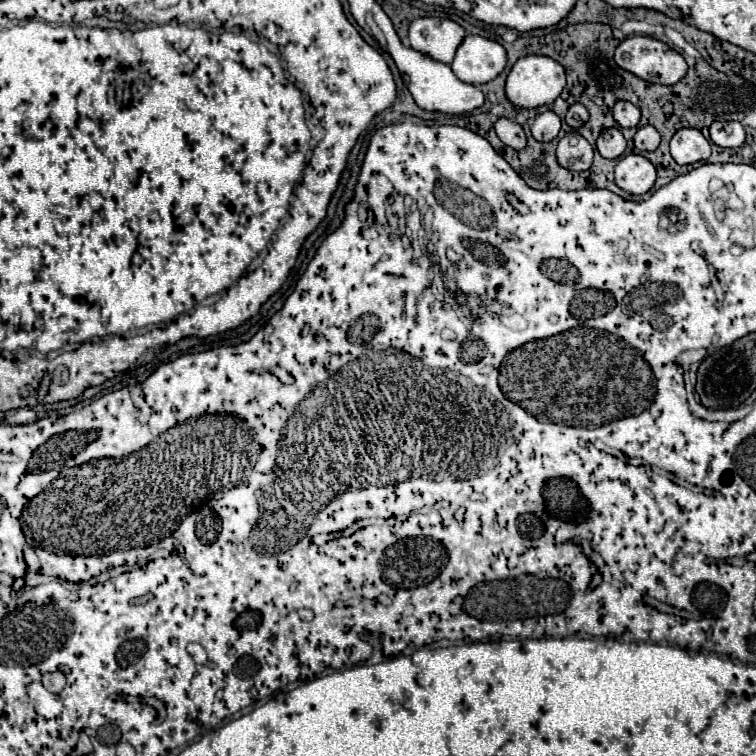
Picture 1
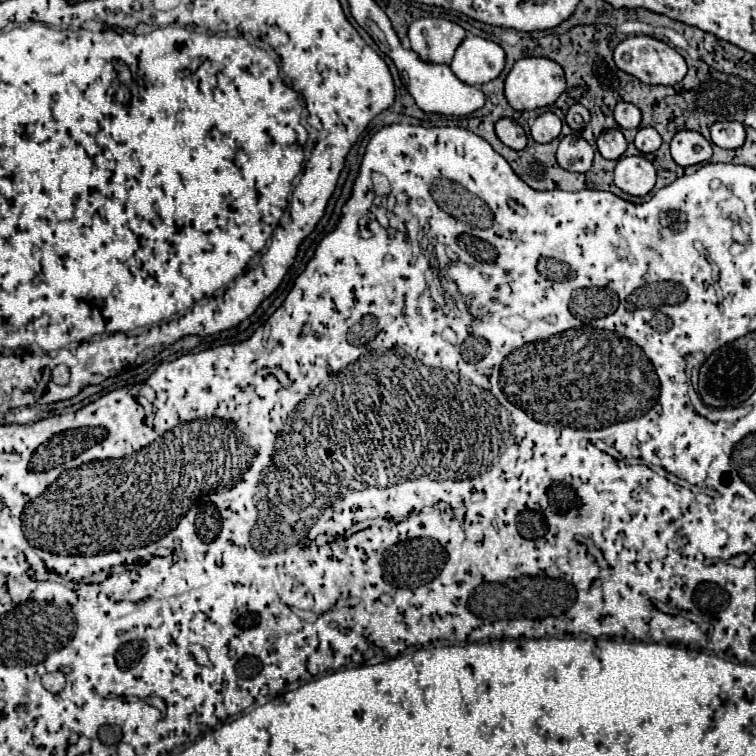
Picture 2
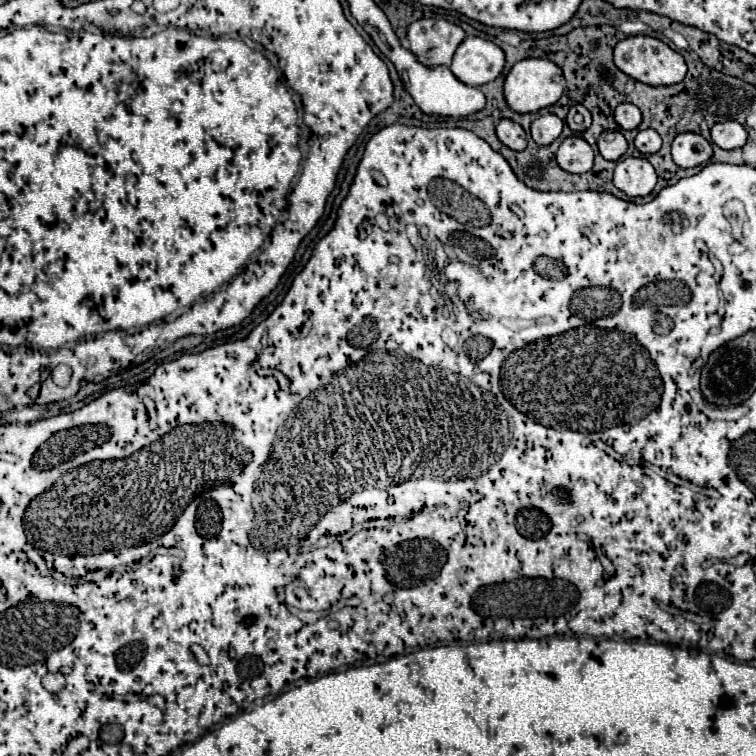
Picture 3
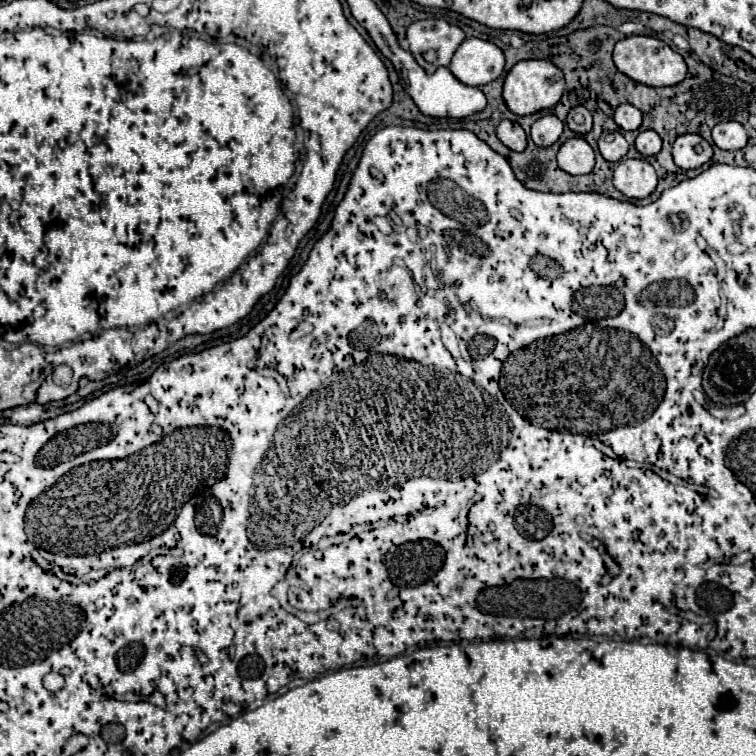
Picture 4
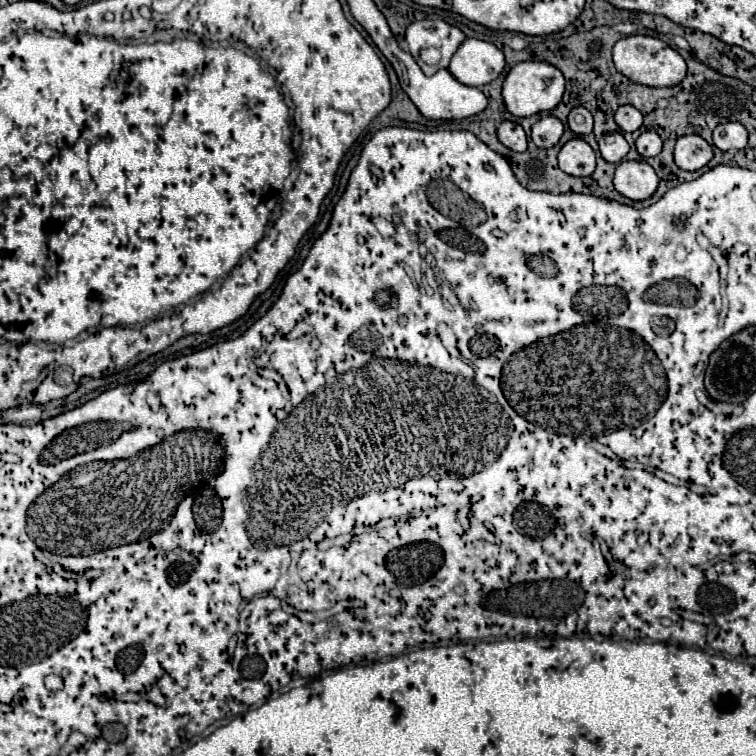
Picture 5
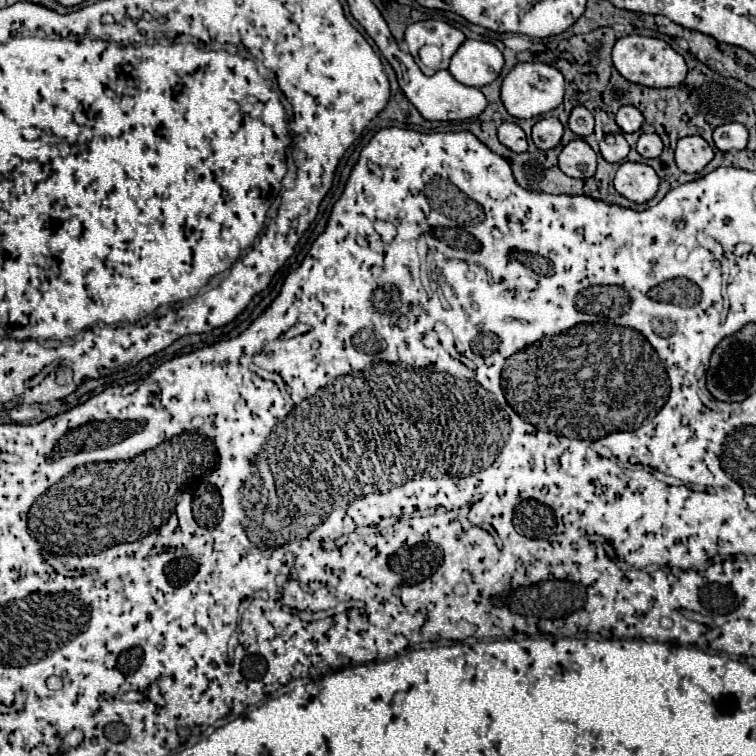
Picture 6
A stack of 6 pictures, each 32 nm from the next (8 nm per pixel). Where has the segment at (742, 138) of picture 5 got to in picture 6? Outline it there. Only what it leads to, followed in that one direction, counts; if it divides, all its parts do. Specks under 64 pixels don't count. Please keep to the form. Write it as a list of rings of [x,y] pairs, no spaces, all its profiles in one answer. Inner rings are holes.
[[[724,124],[714,130],[714,144],[718,150],[728,152],[728,150],[744,150],[748,144],[748,130],[738,124]]]

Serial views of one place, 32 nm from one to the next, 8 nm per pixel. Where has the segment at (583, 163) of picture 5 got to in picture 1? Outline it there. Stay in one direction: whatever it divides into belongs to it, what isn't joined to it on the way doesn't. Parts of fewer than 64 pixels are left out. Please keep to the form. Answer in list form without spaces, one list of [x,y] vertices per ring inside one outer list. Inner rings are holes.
[[[572,134],[564,136],[558,142],[558,150],[556,150],[558,164],[572,172],[588,170],[592,166],[592,154],[594,154],[592,146],[582,136],[576,136],[576,140],[572,140]]]

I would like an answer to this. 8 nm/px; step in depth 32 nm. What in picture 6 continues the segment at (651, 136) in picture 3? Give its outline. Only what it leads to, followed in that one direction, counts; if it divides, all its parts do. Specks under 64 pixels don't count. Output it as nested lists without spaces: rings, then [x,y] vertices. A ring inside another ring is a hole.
[[[642,134],[638,140],[638,152],[642,158],[658,158],[662,154],[662,140],[658,134]]]

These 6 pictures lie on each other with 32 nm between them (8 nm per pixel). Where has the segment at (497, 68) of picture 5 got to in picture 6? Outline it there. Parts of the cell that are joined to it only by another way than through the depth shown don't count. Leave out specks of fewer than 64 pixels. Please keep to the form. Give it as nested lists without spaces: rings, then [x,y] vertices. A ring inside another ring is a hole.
[[[466,40],[452,56],[448,70],[456,80],[460,80],[460,84],[482,88],[496,80],[502,66],[502,52],[494,44]]]

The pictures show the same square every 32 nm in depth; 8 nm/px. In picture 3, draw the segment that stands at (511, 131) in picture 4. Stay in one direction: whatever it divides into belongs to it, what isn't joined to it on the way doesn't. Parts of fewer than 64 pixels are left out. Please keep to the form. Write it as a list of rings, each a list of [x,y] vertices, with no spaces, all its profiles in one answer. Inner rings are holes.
[[[500,120],[496,126],[496,134],[502,144],[506,144],[510,150],[522,152],[526,148],[526,134],[524,128],[512,120]]]

